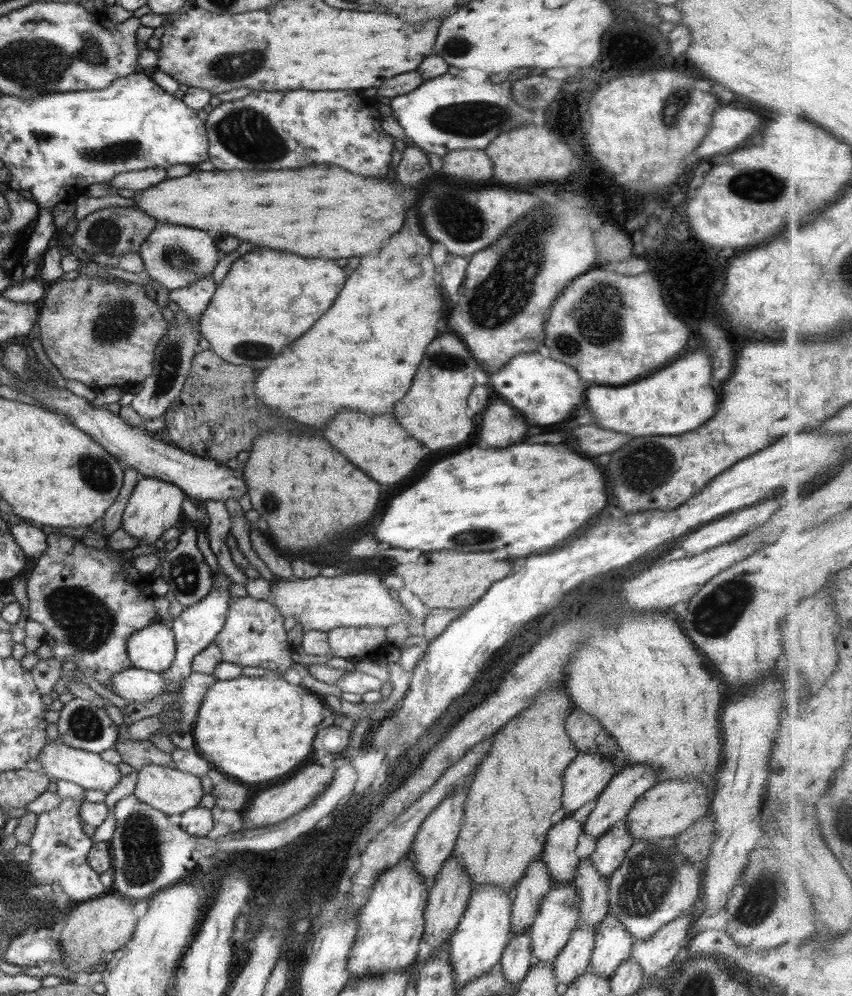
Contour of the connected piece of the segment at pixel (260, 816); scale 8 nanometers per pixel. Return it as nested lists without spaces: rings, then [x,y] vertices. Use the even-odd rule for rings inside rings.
[[[308,764],[300,772],[296,772],[292,778],[288,778],[280,786],[272,786],[264,792],[260,792],[256,798],[250,798],[250,806],[243,810],[243,827],[241,830],[250,830],[270,824],[278,824],[290,816],[294,816],[308,804],[312,802],[320,793],[326,790],[334,776],[336,765],[333,767],[318,766],[318,764]]]

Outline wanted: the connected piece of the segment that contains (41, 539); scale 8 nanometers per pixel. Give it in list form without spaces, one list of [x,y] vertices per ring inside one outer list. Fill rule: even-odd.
[[[8,519],[8,523],[11,535],[24,555],[38,559],[44,554],[44,550],[48,548],[46,529],[40,529],[15,519]]]

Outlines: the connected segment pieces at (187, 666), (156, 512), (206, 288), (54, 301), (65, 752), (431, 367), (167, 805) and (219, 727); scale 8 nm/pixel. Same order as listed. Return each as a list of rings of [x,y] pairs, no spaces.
[[[210,568],[210,572],[212,575],[212,588],[208,596],[203,598],[200,602],[183,609],[182,613],[176,616],[176,619],[170,626],[175,636],[175,659],[171,667],[163,673],[166,688],[164,688],[164,692],[159,695],[164,696],[164,694],[166,694],[166,696],[170,696],[172,691],[176,691],[176,693],[174,693],[174,701],[172,704],[166,705],[162,712],[159,713],[159,718],[161,718],[161,722],[165,725],[156,732],[157,734],[169,736],[167,726],[175,726],[177,722],[181,722],[181,718],[177,713],[177,708],[179,708],[181,703],[180,691],[182,691],[185,678],[190,676],[190,673],[193,671],[193,658],[196,654],[202,652],[209,644],[214,643],[216,635],[222,630],[224,623],[226,623],[226,618],[228,618],[228,608],[230,608],[229,600],[232,598],[229,588],[234,582],[232,582],[220,568],[218,568],[216,572],[213,572]]]
[[[142,477],[133,488],[125,506],[121,520],[122,528],[138,540],[138,546],[154,545],[161,534],[170,527],[177,526],[183,518],[182,502],[187,496],[184,491],[171,482],[156,478]]]
[[[212,274],[205,276],[188,286],[170,291],[169,300],[176,304],[189,316],[191,322],[200,322],[201,314],[210,304],[216,290],[216,283]]]
[[[78,275],[73,280],[60,279],[49,286],[37,318],[39,337],[46,356],[64,378],[78,380],[95,393],[107,387],[122,388],[126,383],[138,386],[152,374],[156,346],[167,333],[168,323],[162,311],[148,297],[145,286],[115,277]]]
[[[57,740],[55,743],[46,743],[41,748],[40,756],[37,756],[37,760],[42,764],[42,772],[48,777],[53,776],[57,780],[73,782],[86,790],[102,790],[102,792],[108,793],[112,788],[116,788],[118,784],[121,784],[123,777],[118,765],[106,762],[100,754],[80,750],[79,748],[70,748],[61,740]]]
[[[451,331],[432,340],[412,379],[408,394],[394,406],[394,416],[408,430],[408,434],[430,450],[456,448],[474,432],[474,422],[472,414],[468,412],[470,408],[467,402],[475,385],[472,374],[482,364],[472,356],[462,341]]]
[[[147,764],[138,772],[133,792],[142,802],[167,815],[198,807],[203,796],[200,777],[180,769]]]
[[[243,674],[235,680],[217,680],[210,687],[190,734],[197,752],[232,780],[268,782],[292,774],[308,758],[324,706],[321,696],[301,685]]]

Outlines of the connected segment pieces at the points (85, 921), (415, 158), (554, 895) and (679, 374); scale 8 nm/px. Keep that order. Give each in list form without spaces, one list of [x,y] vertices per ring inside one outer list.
[[[112,890],[104,893],[98,898],[82,901],[73,905],[69,914],[68,923],[64,926],[60,934],[59,943],[63,948],[63,964],[78,975],[85,972],[89,966],[106,961],[106,954],[122,948],[128,942],[135,931],[137,920],[134,917],[134,904],[136,901],[127,899]]]
[[[416,146],[406,147],[396,170],[396,178],[404,186],[414,186],[416,182],[433,174],[426,152]]]
[[[574,882],[554,883],[544,895],[541,906],[527,933],[531,938],[531,964],[552,963],[568,942],[572,931],[578,925],[579,908]]]
[[[692,352],[692,354],[686,354],[684,358],[680,358],[678,362],[674,362],[672,366],[668,366],[668,368],[664,368],[640,382],[626,384],[626,386],[590,386],[585,392],[584,406],[592,412],[594,424],[606,430],[624,432],[628,436],[684,434],[684,432],[700,428],[704,422],[708,422],[716,414],[718,396],[716,396],[716,390],[710,386],[710,382],[712,382],[710,372],[712,372],[710,358],[702,352]]]

